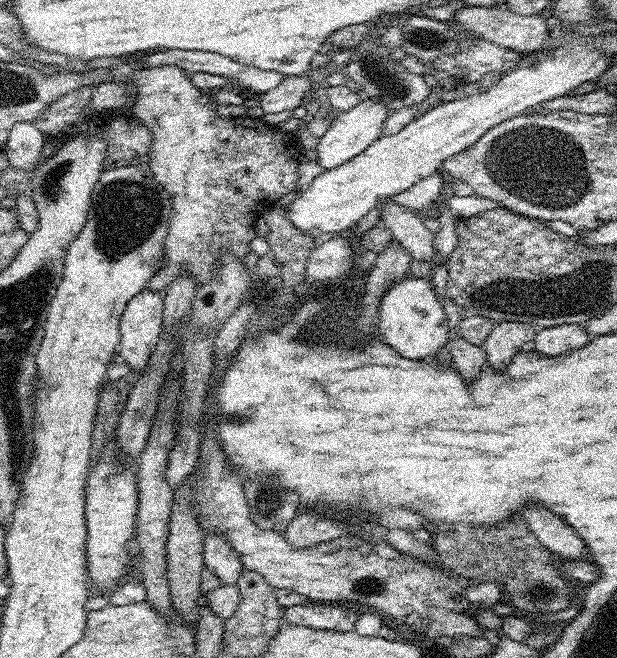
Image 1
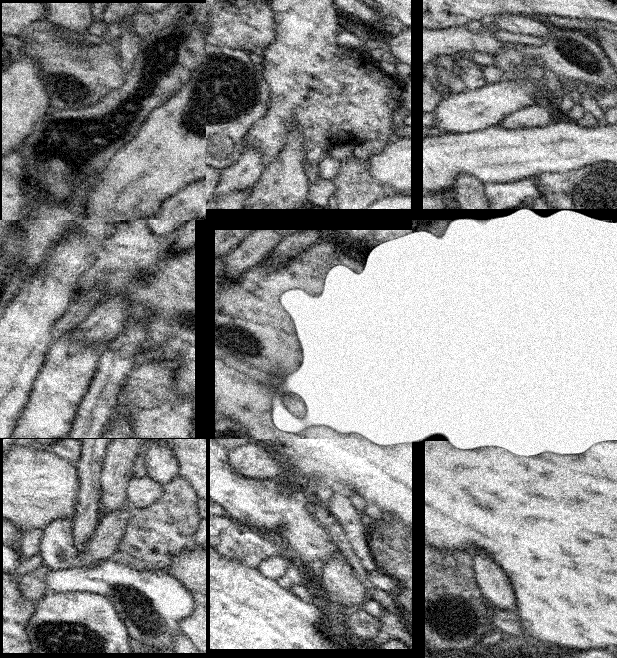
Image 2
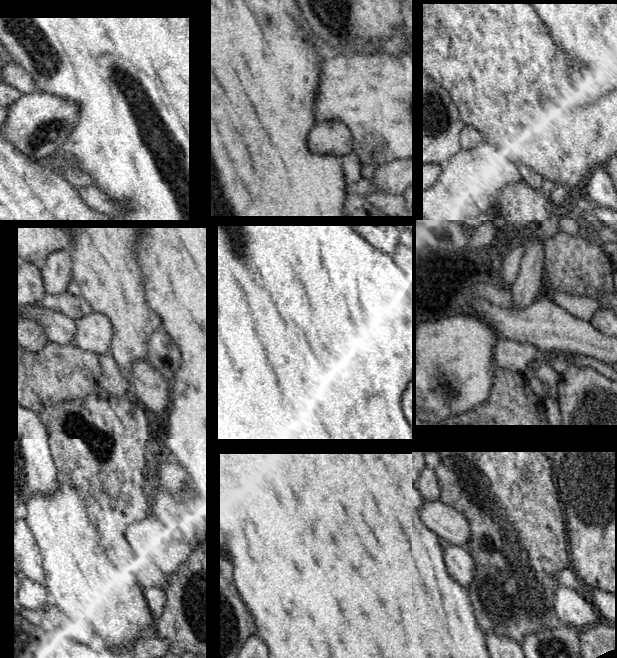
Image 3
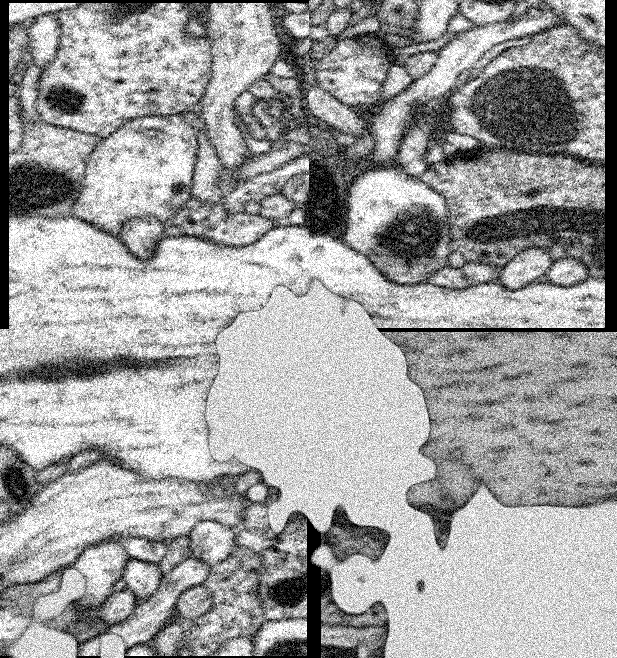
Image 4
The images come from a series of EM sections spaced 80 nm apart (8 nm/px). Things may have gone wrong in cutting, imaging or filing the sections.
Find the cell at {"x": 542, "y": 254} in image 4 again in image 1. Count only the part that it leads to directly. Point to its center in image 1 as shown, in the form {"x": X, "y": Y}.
{"x": 506, "y": 339}

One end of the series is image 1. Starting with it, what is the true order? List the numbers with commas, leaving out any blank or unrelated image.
1, 2, 3, 4

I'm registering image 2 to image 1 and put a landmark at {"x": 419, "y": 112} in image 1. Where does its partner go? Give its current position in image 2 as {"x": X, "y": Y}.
{"x": 536, "y": 116}

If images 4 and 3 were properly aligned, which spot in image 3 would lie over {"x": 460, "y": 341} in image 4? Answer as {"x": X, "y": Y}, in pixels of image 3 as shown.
{"x": 370, "y": 472}

